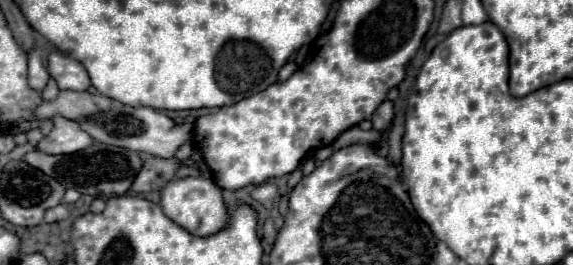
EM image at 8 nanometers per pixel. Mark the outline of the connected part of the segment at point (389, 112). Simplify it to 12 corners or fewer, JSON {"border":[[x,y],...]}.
{"border":[[383,101],[373,113],[373,129],[387,133],[393,123],[393,103]]}

